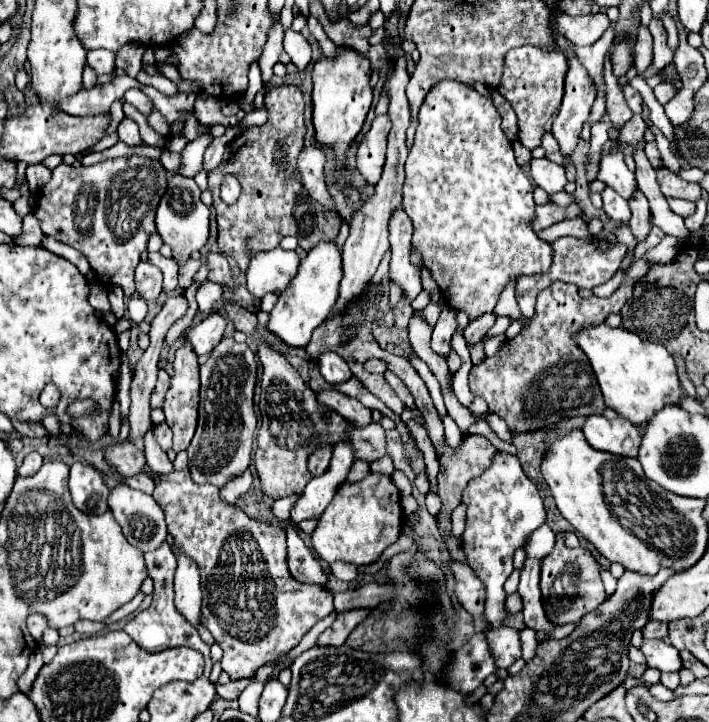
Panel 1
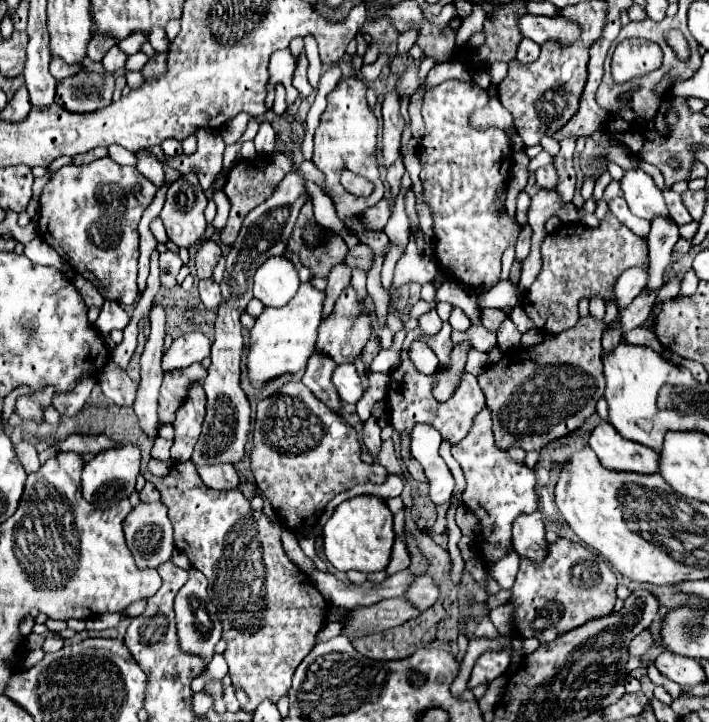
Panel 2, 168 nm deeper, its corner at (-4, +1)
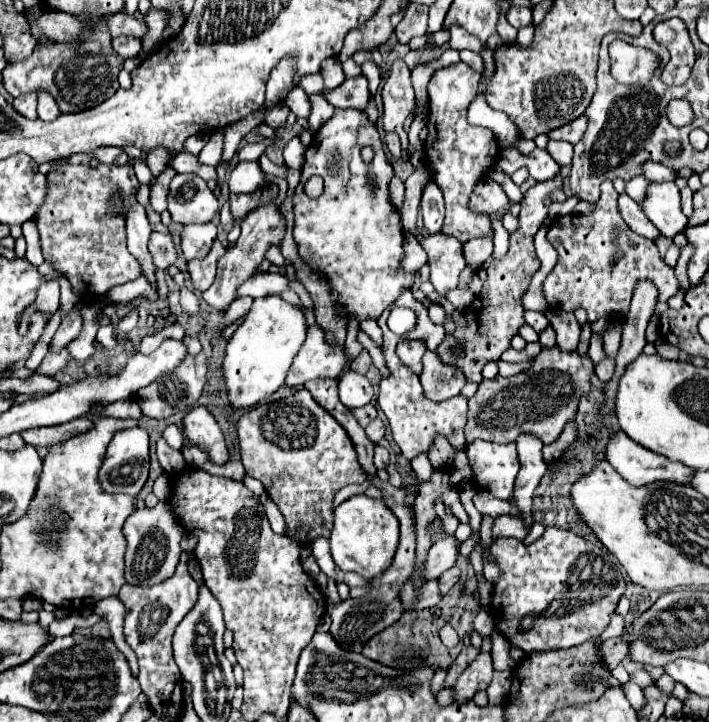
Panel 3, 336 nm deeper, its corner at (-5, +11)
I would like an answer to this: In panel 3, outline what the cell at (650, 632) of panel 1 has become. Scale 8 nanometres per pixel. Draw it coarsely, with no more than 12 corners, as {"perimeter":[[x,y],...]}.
{"perimeter":[[607,639],[599,655],[607,669],[615,669],[627,657],[627,645]]}

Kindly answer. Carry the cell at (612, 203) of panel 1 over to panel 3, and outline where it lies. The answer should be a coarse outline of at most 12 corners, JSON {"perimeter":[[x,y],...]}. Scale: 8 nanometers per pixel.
{"perimeter":[[619,195],[619,213],[635,233],[651,241],[655,225],[629,195]]}

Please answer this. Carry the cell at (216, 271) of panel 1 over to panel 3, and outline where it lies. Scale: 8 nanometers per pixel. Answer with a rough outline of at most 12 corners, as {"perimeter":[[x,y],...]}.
{"perimeter":[[185,225],[181,249],[187,261],[203,259],[217,227]]}

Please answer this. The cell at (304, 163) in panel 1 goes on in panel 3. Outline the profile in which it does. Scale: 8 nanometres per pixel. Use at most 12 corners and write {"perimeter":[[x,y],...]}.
{"perimeter":[[275,201],[251,211],[219,259],[205,303],[229,307],[285,235]]}

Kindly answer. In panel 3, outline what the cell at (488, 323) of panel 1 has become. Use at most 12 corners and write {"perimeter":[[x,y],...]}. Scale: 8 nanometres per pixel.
{"perimeter":[[425,351],[421,387],[429,401],[457,395],[465,377]]}

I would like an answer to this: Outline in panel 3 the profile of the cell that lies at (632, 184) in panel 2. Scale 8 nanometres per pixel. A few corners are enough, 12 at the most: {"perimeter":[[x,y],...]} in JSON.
{"perimeter":[[651,183],[641,209],[663,237],[687,229],[675,183]]}

